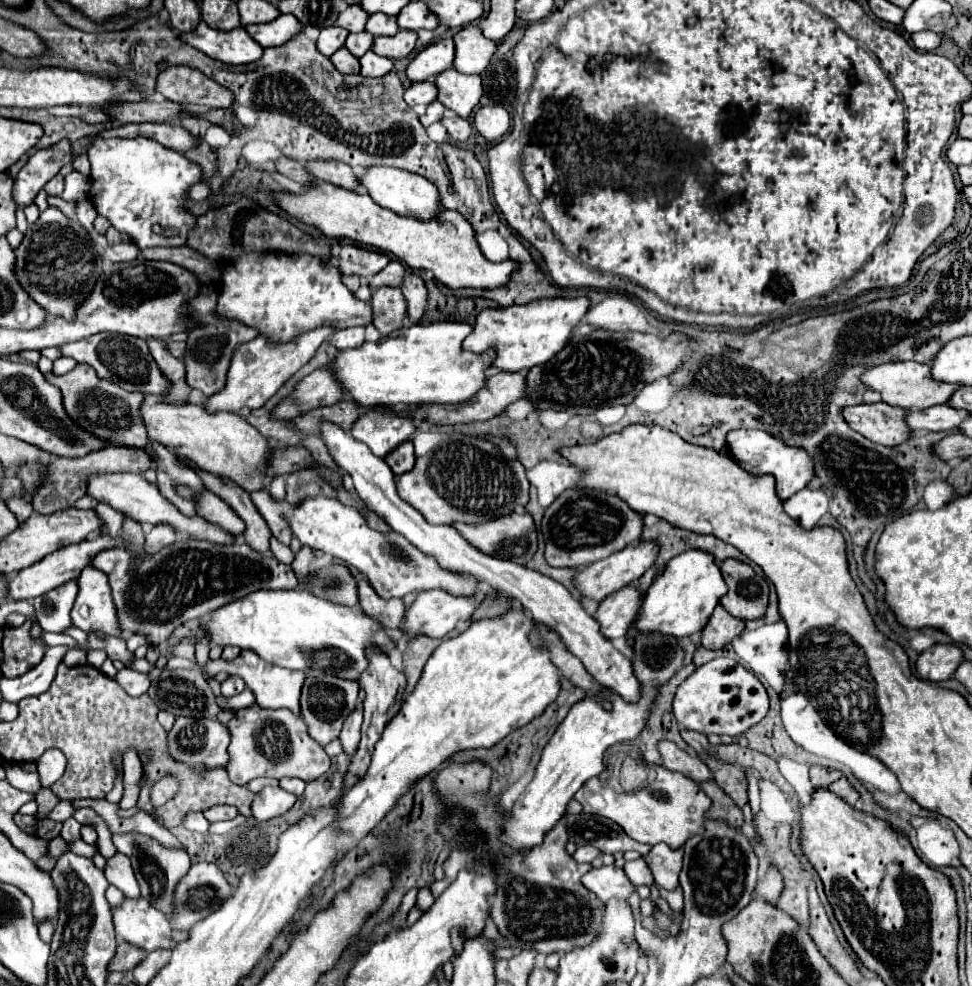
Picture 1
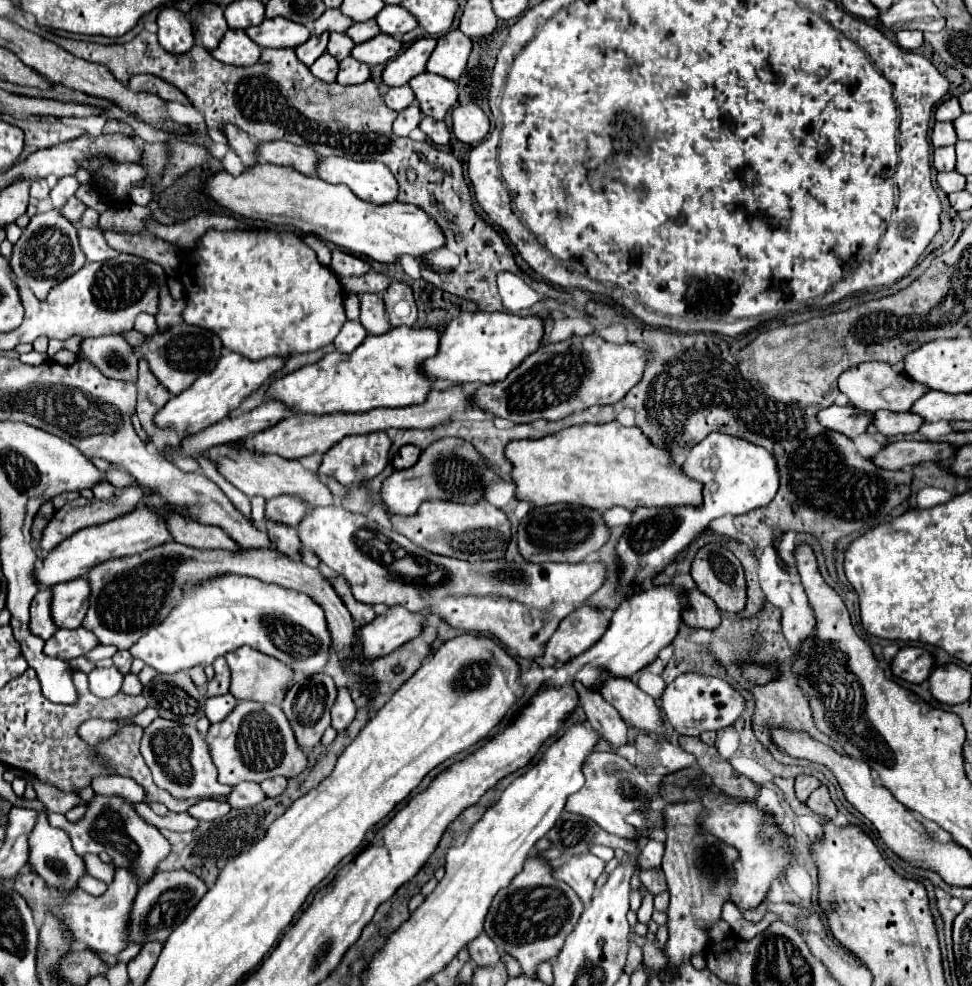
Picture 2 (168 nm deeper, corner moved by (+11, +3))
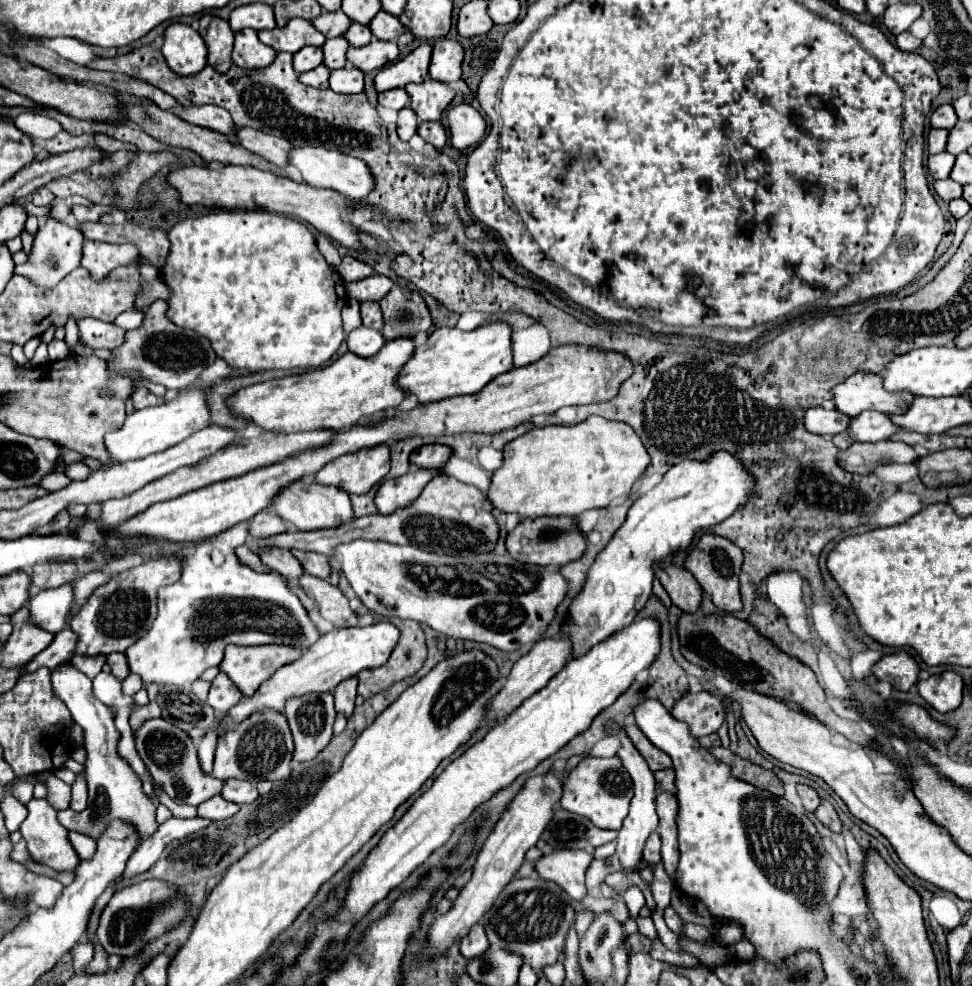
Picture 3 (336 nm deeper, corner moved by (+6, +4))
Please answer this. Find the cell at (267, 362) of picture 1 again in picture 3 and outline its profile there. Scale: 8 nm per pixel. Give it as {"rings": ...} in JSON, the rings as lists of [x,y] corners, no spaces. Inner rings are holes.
{"rings":[[[196,387],[196,389],[180,395],[174,401],[166,401],[158,407],[150,407],[150,409],[128,415],[122,429],[104,435],[104,447],[108,451],[110,463],[120,465],[130,459],[144,459],[152,453],[166,451],[174,445],[178,445],[180,441],[184,441],[188,435],[204,429],[210,421],[210,411],[206,405],[206,389],[208,387]]]}

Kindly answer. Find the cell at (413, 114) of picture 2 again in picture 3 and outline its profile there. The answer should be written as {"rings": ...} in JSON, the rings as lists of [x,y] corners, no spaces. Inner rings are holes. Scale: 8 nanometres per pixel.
{"rings":[[[404,107],[404,109],[398,113],[398,137],[400,137],[402,141],[408,141],[408,139],[416,133],[416,127],[418,127],[416,113],[414,113],[410,107]]]}

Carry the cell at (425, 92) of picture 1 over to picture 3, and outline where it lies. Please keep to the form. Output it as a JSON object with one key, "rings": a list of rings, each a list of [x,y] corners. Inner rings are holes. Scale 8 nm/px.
{"rings":[[[390,89],[390,91],[384,91],[384,93],[378,93],[378,105],[400,111],[408,105],[408,93],[404,89]]]}

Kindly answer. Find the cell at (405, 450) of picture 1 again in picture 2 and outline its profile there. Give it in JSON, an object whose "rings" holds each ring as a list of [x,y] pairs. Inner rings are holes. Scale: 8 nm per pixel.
{"rings":[[[401,446],[399,452],[391,458],[391,466],[395,470],[403,470],[403,468],[409,468],[411,464],[415,464],[415,460],[419,458],[419,448],[415,446]]]}

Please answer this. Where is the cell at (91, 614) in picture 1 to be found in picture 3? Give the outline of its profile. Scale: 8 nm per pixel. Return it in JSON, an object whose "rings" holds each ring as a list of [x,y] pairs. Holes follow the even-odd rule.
{"rings":[[[72,585],[56,591],[40,591],[30,599],[30,621],[50,633],[68,627],[68,607],[72,607]]]}

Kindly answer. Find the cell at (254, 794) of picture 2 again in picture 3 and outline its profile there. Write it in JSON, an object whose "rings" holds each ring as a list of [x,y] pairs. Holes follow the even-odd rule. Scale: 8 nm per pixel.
{"rings":[[[226,779],[224,781],[224,787],[220,791],[220,795],[226,799],[226,801],[232,801],[232,803],[252,803],[256,797],[258,797],[258,791],[256,787],[250,783],[250,781],[240,781],[240,779]]]}

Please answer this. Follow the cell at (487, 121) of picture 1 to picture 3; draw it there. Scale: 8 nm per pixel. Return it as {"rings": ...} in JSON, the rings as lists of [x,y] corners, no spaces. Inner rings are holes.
{"rings":[[[456,105],[448,111],[450,143],[454,149],[468,149],[482,141],[486,123],[484,117],[472,105]]]}

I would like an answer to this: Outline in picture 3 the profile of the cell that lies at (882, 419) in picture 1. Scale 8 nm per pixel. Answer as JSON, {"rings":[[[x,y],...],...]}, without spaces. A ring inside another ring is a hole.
{"rings":[[[810,407],[804,413],[804,427],[814,435],[836,435],[844,433],[844,427],[848,425],[848,417],[840,415],[836,409],[824,409],[824,407]]]}

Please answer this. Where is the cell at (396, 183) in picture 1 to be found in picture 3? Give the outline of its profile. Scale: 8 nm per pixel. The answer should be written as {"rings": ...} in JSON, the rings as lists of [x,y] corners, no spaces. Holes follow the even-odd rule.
{"rings":[[[292,147],[288,153],[288,163],[300,171],[304,183],[316,189],[334,189],[352,201],[364,199],[364,195],[368,195],[374,187],[374,179],[368,173],[368,167],[364,167],[360,159],[344,155],[340,151],[330,151],[324,147]]]}

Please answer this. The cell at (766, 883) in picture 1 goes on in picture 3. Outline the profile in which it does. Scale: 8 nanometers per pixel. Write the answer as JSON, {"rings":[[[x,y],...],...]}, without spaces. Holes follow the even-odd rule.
{"rings":[[[740,939],[736,945],[734,945],[734,953],[740,961],[750,961],[754,957],[754,947],[748,939]]]}

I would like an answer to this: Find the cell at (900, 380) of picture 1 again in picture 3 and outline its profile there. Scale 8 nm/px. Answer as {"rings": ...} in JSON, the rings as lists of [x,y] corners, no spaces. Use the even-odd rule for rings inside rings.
{"rings":[[[856,373],[848,377],[832,389],[832,399],[834,409],[848,417],[856,417],[866,409],[886,415],[904,413],[908,411],[908,403],[912,403],[910,395],[884,391],[882,377],[874,373]]]}

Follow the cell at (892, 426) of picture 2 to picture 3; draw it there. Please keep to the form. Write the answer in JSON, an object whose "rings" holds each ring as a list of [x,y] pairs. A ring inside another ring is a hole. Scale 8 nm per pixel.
{"rings":[[[864,411],[858,417],[850,419],[846,435],[858,443],[864,443],[864,441],[876,443],[876,441],[888,439],[896,431],[900,431],[900,429],[892,427],[892,421],[888,419],[888,415],[876,413],[876,411]]]}

